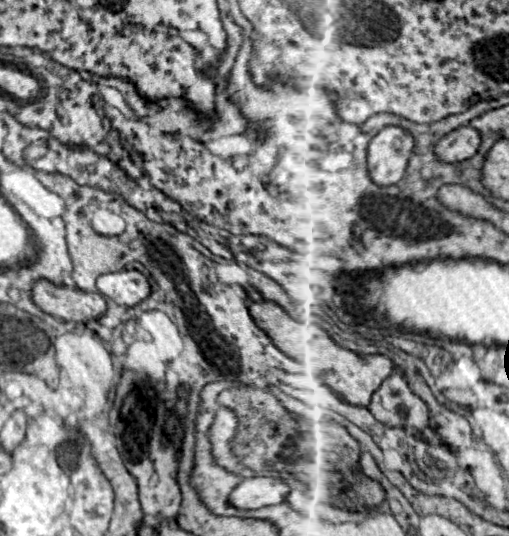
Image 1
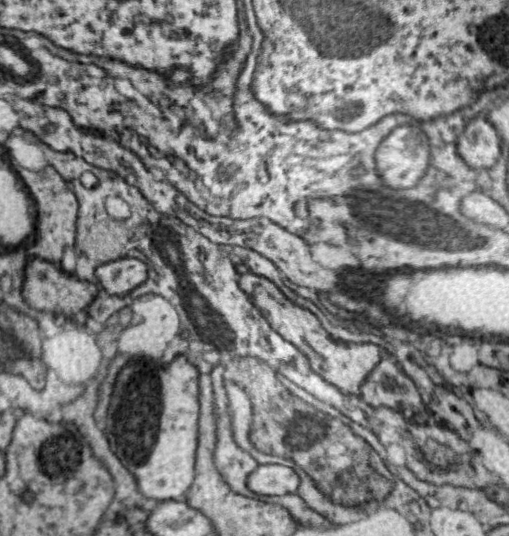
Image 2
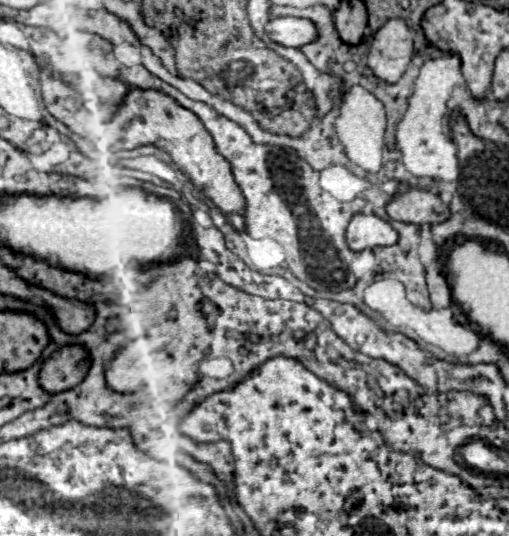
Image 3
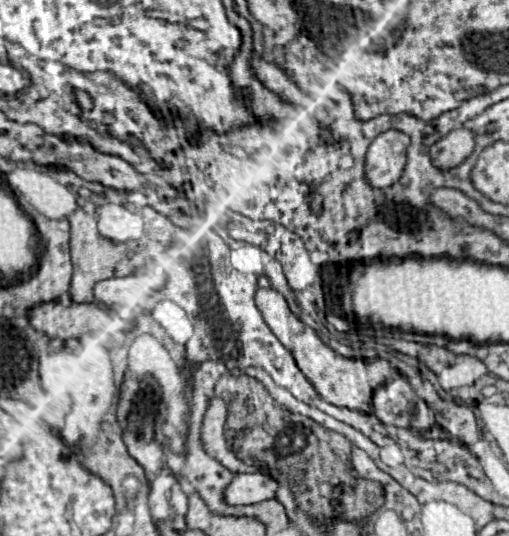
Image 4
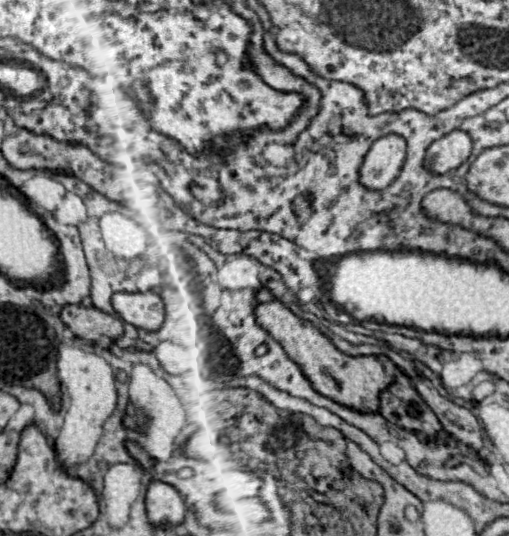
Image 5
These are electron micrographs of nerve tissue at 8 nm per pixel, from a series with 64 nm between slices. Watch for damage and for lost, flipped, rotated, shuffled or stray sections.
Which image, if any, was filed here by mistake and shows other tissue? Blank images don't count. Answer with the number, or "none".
none

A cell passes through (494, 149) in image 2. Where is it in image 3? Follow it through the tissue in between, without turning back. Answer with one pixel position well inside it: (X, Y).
(62, 370)

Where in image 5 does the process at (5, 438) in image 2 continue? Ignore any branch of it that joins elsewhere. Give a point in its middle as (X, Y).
(0, 457)

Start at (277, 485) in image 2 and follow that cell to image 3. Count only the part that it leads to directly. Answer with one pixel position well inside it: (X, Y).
(293, 31)

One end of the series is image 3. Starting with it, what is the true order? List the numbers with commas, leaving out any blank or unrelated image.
3, 5, 4, 1, 2

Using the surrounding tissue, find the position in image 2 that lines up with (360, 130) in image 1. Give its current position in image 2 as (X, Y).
(363, 136)

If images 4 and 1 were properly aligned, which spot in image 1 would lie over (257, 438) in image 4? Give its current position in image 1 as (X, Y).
(257, 449)

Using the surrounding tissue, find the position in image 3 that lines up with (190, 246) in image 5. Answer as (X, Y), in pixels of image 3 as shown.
(314, 288)

